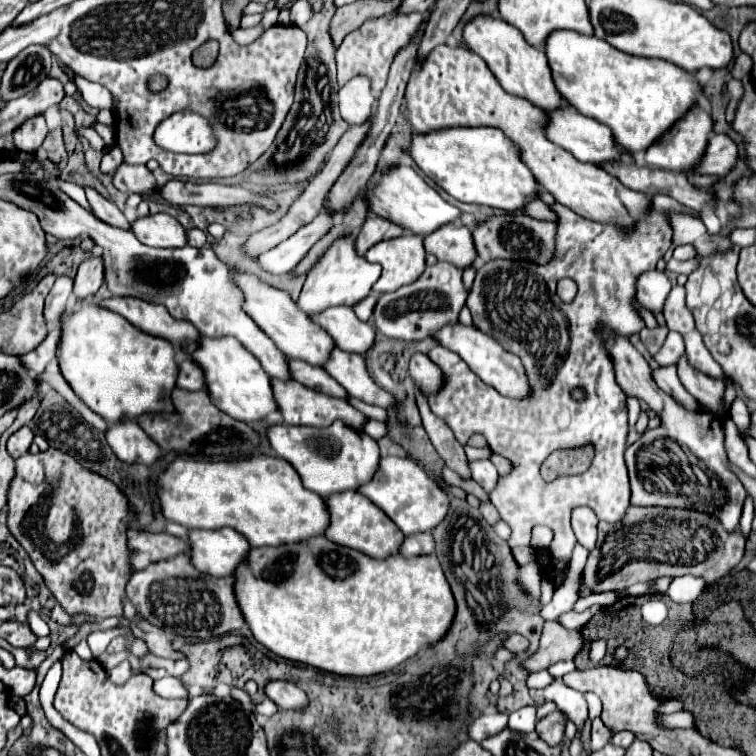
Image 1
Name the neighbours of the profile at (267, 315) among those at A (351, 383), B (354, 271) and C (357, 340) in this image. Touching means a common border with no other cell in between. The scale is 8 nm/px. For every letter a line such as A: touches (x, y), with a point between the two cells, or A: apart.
A: touches (330, 356)
B: touches (302, 310)
C: touches (324, 330)

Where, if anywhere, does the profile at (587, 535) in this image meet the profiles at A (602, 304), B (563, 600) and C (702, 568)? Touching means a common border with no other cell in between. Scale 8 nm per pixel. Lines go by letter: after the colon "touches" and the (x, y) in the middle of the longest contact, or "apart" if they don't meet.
A: touches (571, 515)
B: touches (582, 545)
C: touches (596, 538)

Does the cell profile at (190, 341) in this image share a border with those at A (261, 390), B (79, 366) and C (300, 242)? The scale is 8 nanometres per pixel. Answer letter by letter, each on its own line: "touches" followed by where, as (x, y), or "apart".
A: touches (198, 346)
B: touches (137, 327)
C: apart

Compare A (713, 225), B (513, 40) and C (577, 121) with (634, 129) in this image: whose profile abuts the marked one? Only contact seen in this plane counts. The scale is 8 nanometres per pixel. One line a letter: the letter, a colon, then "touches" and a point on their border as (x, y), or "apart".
A: apart
B: touches (554, 78)
C: touches (600, 123)

